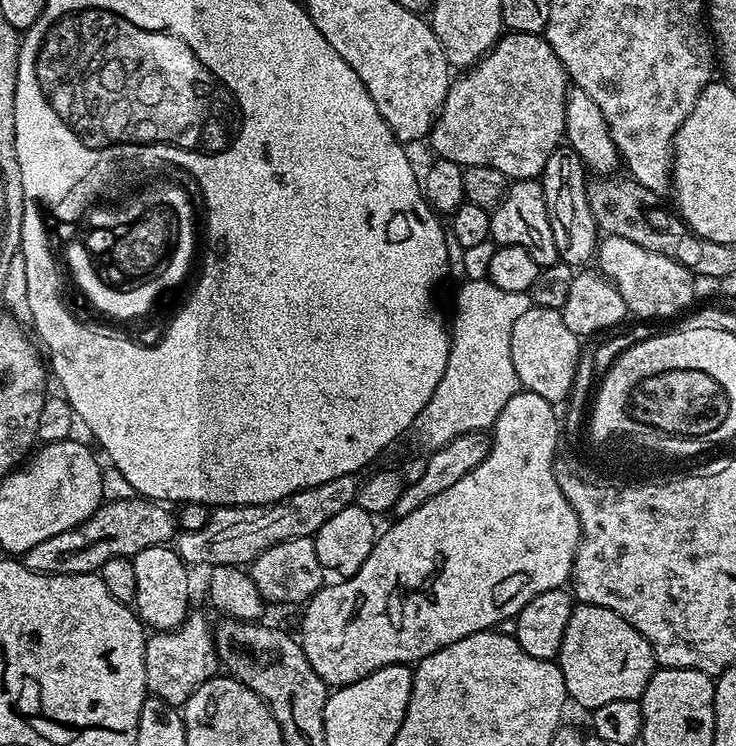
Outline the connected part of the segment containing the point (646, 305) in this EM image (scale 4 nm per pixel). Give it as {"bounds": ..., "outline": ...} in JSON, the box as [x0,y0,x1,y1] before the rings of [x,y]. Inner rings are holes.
{"bounds":[598,236,693,316],"outline":[[[604,236],[598,244],[599,271],[612,281],[629,313],[636,316],[672,316],[680,312],[692,300],[693,273],[678,262],[638,246],[626,238]]]}

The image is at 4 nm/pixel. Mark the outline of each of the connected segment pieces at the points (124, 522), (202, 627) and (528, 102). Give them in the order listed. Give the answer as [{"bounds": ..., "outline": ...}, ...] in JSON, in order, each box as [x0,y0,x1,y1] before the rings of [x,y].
[{"bounds":[22,497,178,573],"outline":[[[133,497],[130,499],[118,499],[116,501],[105,501],[94,515],[77,528],[71,528],[70,531],[63,531],[62,534],[56,534],[53,538],[46,539],[45,542],[38,543],[31,547],[28,552],[23,553],[22,563],[30,570],[36,573],[97,573],[100,568],[112,557],[127,556],[129,558],[136,556],[142,550],[149,549],[151,545],[167,545],[177,533],[178,524],[175,517],[165,509],[165,505],[157,501],[149,500],[147,497]]]},{"bounds":[144,611,218,706],"outline":[[[189,611],[179,621],[180,628],[173,632],[156,632],[144,642],[144,669],[146,670],[147,691],[162,698],[167,704],[183,706],[198,686],[213,679],[218,672],[216,637],[213,625],[200,612]]]},{"bounds":[430,31,570,181],"outline":[[[505,31],[488,55],[457,76],[460,77],[449,83],[446,98],[432,123],[430,141],[435,155],[464,168],[490,166],[494,170],[502,170],[509,181],[543,177],[549,167],[548,159],[566,136],[564,127],[570,91],[568,71],[547,39],[534,32]]]}]

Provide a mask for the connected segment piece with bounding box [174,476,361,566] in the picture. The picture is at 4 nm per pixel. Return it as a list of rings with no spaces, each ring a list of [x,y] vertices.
[[[356,476],[334,478],[334,482],[322,482],[322,486],[310,486],[287,496],[277,504],[235,504],[229,508],[213,507],[209,521],[202,530],[181,531],[175,537],[176,553],[185,565],[234,564],[248,566],[264,551],[290,539],[315,537],[316,531],[334,514],[356,503],[361,481]]]

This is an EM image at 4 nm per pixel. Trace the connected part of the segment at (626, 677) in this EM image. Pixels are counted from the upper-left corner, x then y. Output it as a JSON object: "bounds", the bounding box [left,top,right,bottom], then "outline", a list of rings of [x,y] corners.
{"bounds":[558,603,658,710],"outline":[[[581,603],[570,614],[558,663],[569,697],[587,710],[606,706],[606,702],[639,700],[658,667],[648,639],[634,630],[630,622],[614,614],[614,610]]]}

